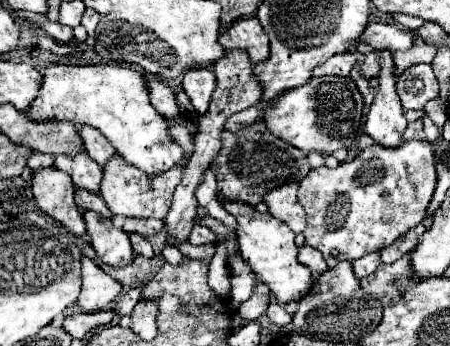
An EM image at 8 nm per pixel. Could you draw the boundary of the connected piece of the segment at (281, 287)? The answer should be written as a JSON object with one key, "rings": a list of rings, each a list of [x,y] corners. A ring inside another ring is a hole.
{"rings":[[[224,201],[224,209],[236,217],[238,227],[238,243],[240,243],[240,255],[242,259],[252,267],[252,271],[270,287],[272,295],[278,299],[282,307],[286,307],[292,301],[300,301],[304,293],[312,287],[312,273],[306,265],[298,263],[298,247],[294,243],[294,233],[278,219],[274,219],[270,213],[262,215],[252,205],[246,205],[242,201]]]}

